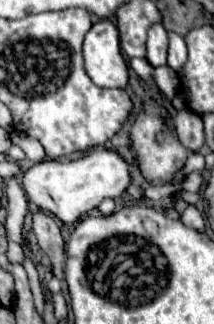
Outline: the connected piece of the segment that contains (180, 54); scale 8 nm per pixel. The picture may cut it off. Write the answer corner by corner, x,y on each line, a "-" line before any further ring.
170,32
170,48
168,48
168,66
180,74
182,78
182,66
186,62
186,44
184,44
184,38

